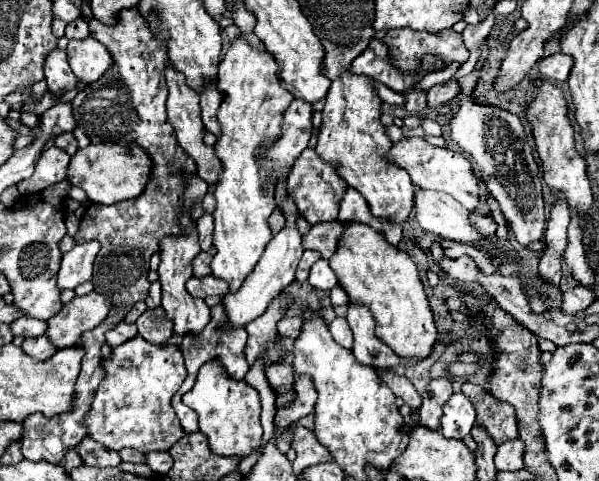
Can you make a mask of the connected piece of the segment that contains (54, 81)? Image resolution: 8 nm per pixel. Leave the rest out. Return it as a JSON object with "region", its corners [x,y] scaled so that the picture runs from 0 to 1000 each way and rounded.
{"region":[[[88,102],[88,110],[82,110],[82,114],[75,119],[72,143],[75,143],[75,168],[78,168],[85,193],[95,193],[95,189],[112,193],[112,189],[119,189],[119,185],[129,177],[129,168],[132,168],[132,164],[119,152],[119,143],[115,143],[109,102]]]}

